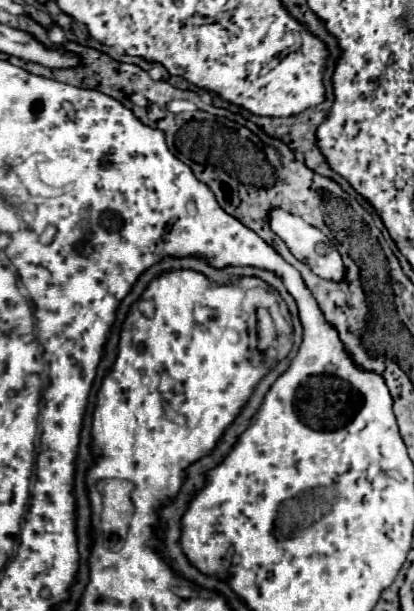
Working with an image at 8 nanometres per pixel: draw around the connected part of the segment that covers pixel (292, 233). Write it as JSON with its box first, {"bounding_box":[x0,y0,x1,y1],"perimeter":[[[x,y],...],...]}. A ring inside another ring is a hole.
{"bounding_box":[270,208,346,282],"perimeter":[[[274,208],[270,212],[270,226],[272,230],[286,242],[286,246],[290,248],[290,252],[300,260],[300,262],[306,262],[310,266],[310,270],[314,270],[314,274],[318,274],[320,278],[324,280],[334,280],[334,282],[342,282],[344,276],[346,276],[346,268],[344,268],[344,262],[342,262],[342,256],[340,252],[336,250],[336,246],[314,226],[306,224],[302,218],[290,214],[290,212],[284,212],[282,208]]]}

